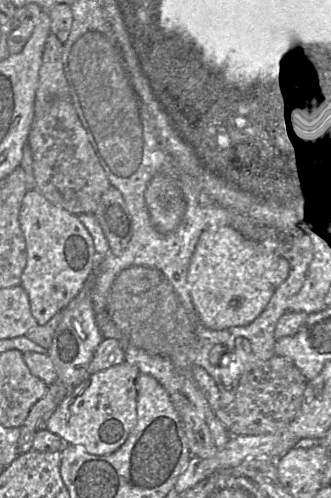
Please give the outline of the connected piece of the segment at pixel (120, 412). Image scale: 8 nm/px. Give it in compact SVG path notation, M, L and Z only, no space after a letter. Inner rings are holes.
M123 361L90 375L73 388L48 415L46 429L62 438L65 445L81 445L92 455L104 456L117 451L137 422L135 379L140 370Z

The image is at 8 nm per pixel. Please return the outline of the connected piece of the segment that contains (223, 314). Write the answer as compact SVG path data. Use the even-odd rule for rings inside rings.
M229 226L211 227L196 244L187 287L200 322L210 330L220 331L253 322L289 272L289 262L275 248L250 240Z

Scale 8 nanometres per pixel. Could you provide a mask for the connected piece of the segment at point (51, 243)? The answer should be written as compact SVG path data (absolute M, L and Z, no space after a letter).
M36 189L25 193L19 223L27 253L20 286L28 294L37 325L44 325L76 297L86 282L91 282L101 258L78 216L54 205Z

